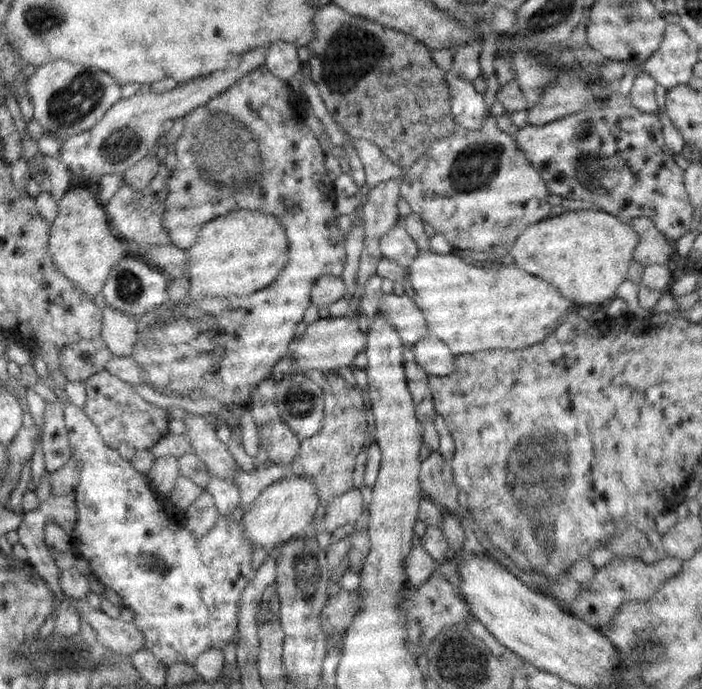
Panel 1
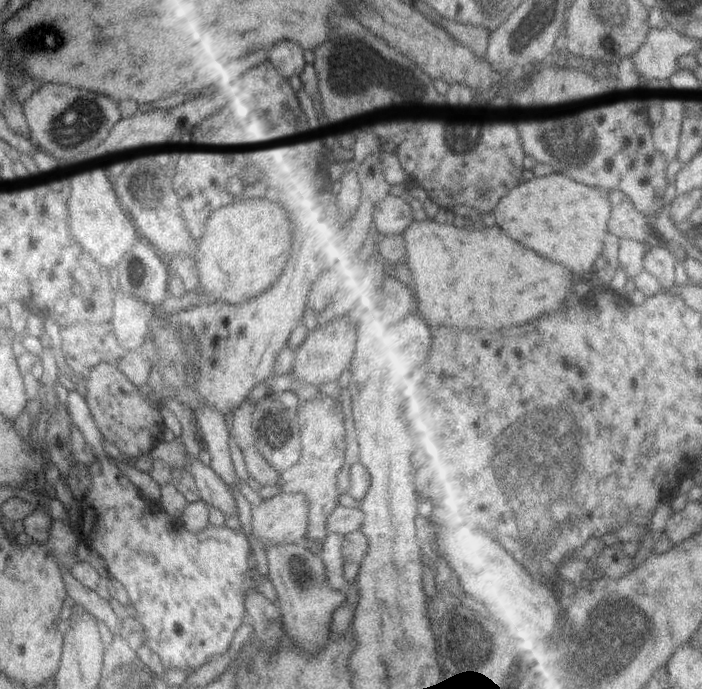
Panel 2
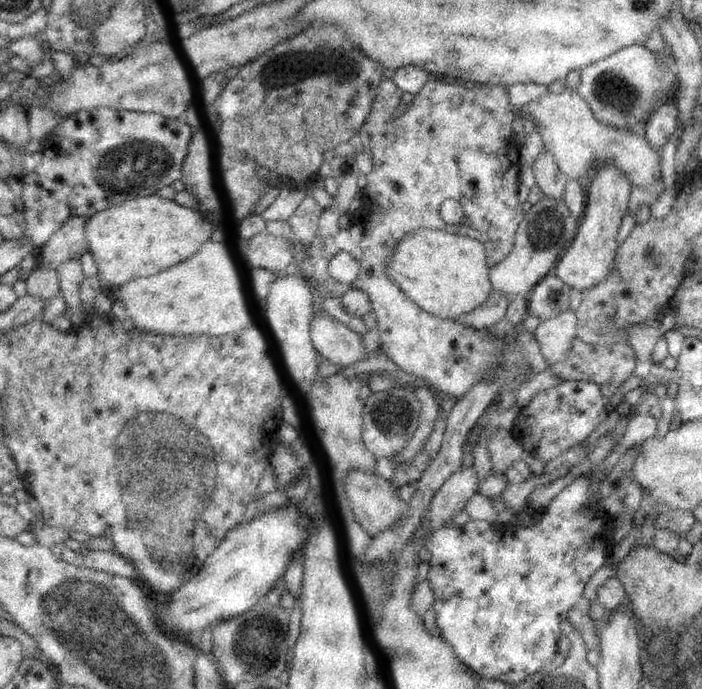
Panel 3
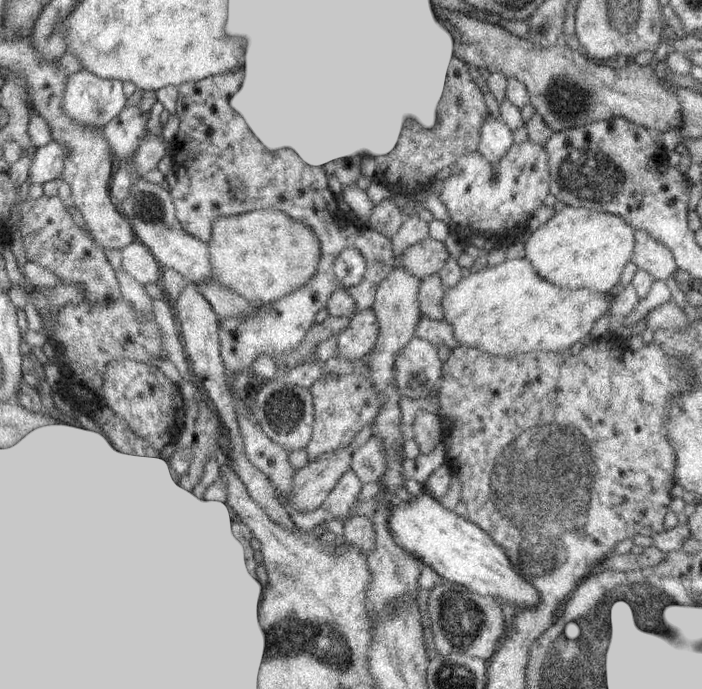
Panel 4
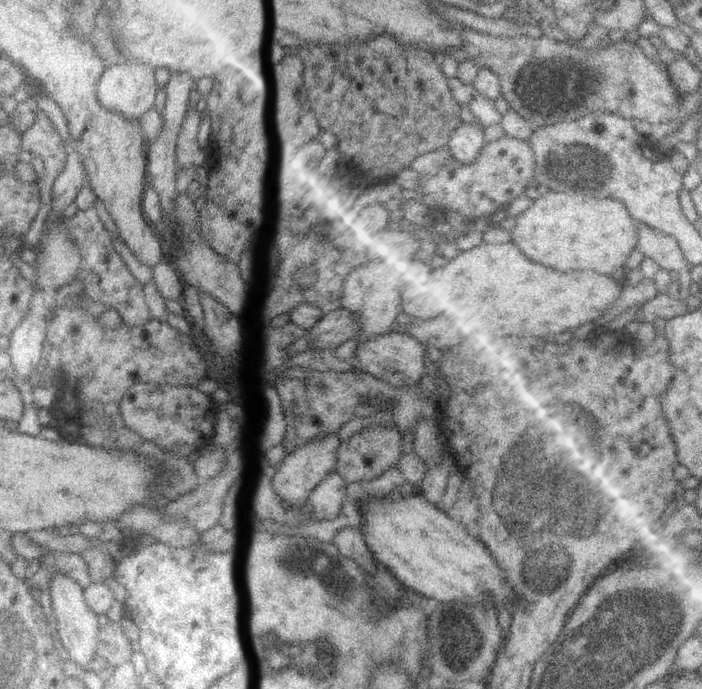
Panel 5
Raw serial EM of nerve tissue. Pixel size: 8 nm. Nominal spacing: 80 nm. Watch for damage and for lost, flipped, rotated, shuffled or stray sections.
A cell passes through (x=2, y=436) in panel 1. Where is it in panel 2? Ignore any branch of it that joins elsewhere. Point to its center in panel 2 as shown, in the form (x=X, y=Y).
(x=7, y=394)

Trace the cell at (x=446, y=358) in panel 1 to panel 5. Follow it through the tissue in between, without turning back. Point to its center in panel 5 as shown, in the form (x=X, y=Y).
(x=394, y=356)

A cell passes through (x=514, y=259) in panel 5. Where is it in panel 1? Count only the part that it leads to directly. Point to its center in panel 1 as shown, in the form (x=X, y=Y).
(x=471, y=310)

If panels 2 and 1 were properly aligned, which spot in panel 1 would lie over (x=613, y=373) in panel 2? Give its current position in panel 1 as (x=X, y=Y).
(x=609, y=392)

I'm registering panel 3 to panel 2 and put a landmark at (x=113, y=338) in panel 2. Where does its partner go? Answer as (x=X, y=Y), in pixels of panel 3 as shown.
(x=577, y=358)

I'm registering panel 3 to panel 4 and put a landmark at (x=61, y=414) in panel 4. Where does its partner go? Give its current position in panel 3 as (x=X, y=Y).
(x=648, y=425)

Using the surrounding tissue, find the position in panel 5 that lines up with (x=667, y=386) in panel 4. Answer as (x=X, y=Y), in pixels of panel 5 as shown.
(x=678, y=368)

